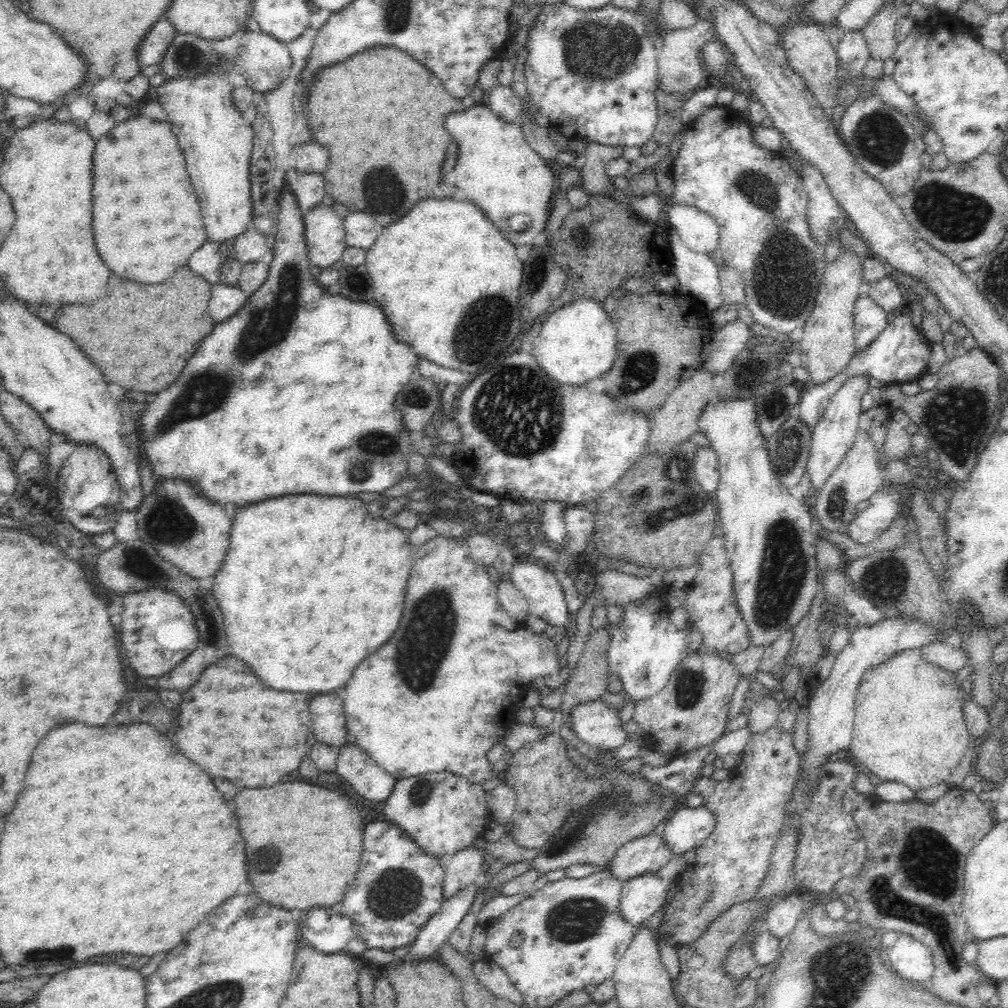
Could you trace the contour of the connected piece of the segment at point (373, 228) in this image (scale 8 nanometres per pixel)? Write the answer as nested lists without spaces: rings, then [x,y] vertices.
[[[349,211],[343,219],[347,246],[368,250],[383,228],[368,211]]]

